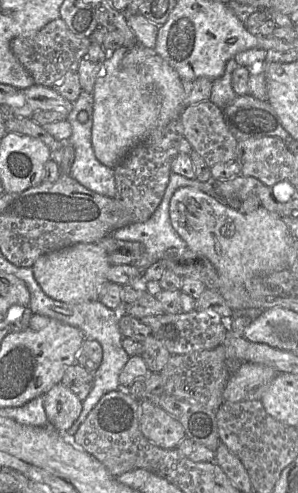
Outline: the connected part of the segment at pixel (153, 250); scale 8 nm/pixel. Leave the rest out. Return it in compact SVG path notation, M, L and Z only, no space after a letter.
M172 172L170 174L169 182L167 185L167 188L165 190L163 199L156 209L156 211L153 213L153 215L143 223L131 223L124 227L121 227L117 230L115 230L112 233L112 237L123 240L123 241L133 241L133 242L139 242L141 243L145 248L145 253L143 256L134 263L134 266L140 269L141 275L143 274L143 271L147 269L149 266L151 266L153 263L159 261L162 259L164 252L169 248L179 248L183 249L187 247L186 242L178 235L178 233L175 231L175 229L172 227L171 221L170 221L170 215L169 215L169 203L170 199L173 195L173 193L180 187L185 186L191 186L194 187L202 192L205 192L208 195L211 195L218 199L221 203L225 203L225 205L240 211L240 207L242 205L242 201L236 199L236 198L229 198L229 199L223 199L219 197L215 190L213 181L209 182L200 182L196 178L195 179L189 179L184 176L181 176L179 174L176 174Z

